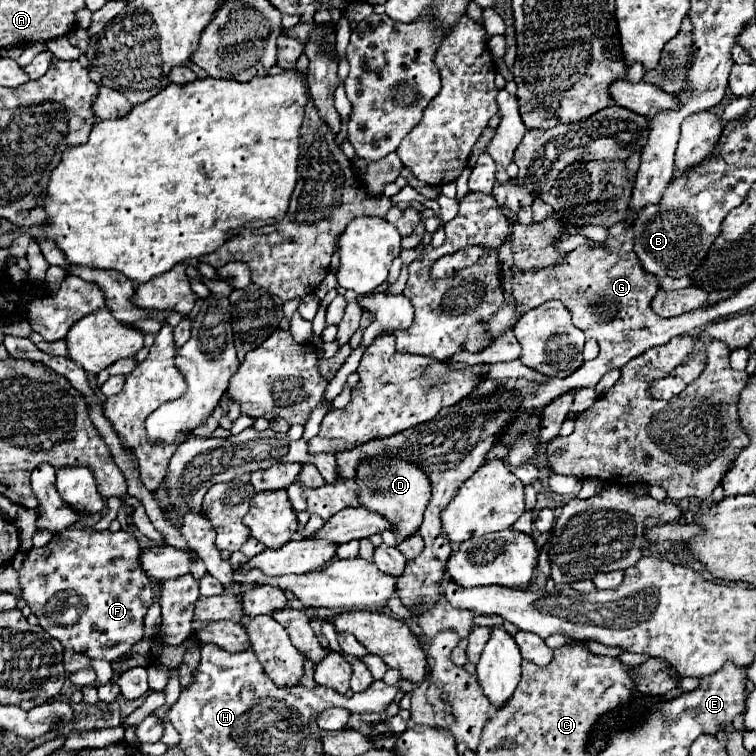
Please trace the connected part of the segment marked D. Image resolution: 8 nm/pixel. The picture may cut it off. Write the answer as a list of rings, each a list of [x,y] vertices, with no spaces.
[[[380,454],[380,458],[360,460],[356,470],[356,484],[358,484],[358,498],[362,506],[368,510],[380,512],[394,524],[394,536],[400,540],[418,532],[422,514],[426,510],[430,498],[430,482],[424,470],[412,466],[412,462],[404,462],[402,458],[392,458],[392,454]]]

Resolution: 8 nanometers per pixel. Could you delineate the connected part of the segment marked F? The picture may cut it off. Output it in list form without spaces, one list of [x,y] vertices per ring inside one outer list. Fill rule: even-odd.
[[[64,530],[56,534],[50,544],[26,552],[18,580],[20,596],[38,618],[38,624],[64,648],[72,648],[88,658],[114,660],[144,636],[144,616],[152,604],[152,588],[140,568],[140,546],[126,530]]]

